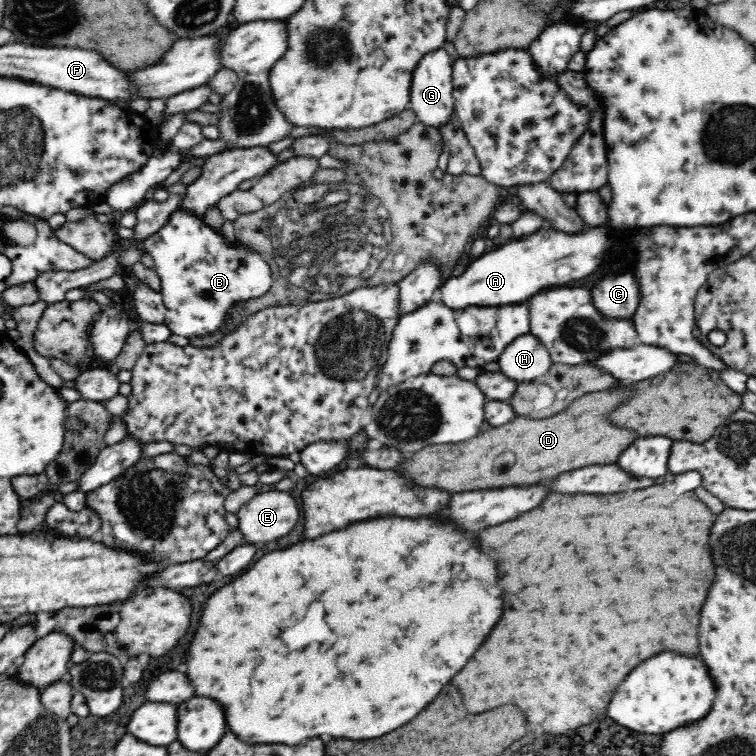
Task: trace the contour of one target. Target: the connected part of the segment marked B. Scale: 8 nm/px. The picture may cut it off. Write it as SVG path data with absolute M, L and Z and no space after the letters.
M178 206L170 218L166 221L166 224L162 225L162 228L143 240L144 242L144 252L150 254L152 259L154 259L154 270L159 276L161 289L159 293L162 295L162 300L164 305L166 305L166 314L165 314L165 324L170 328L172 334L176 336L185 336L194 341L203 341L206 336L209 334L214 334L217 330L220 330L224 324L225 320L229 316L230 309L239 305L240 303L246 304L250 299L260 298L265 296L269 292L269 288L273 286L273 275L272 271L269 268L269 262L261 256L261 253L256 252L253 248L245 246L245 244L240 244L237 240L229 241L221 233L220 228L212 228L209 224L206 224L202 218L194 216L187 208L183 206Z

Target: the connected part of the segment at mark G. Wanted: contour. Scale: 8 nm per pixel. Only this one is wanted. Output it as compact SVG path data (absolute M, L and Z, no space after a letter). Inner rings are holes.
M444 48L436 52L428 52L424 58L420 59L413 72L409 98L409 108L413 110L418 123L440 130L442 126L448 126L452 122L455 112L452 69L453 62Z

